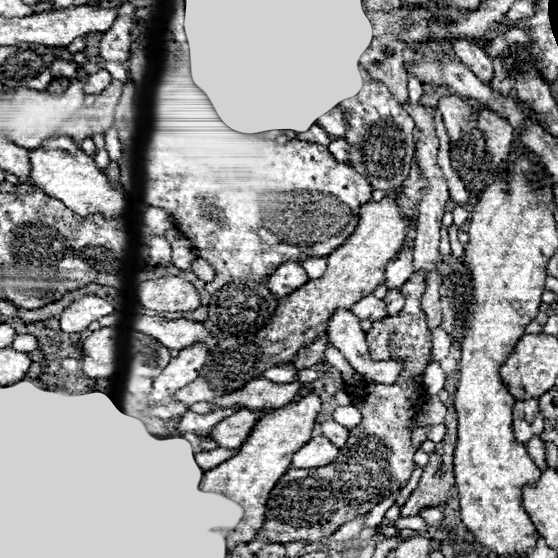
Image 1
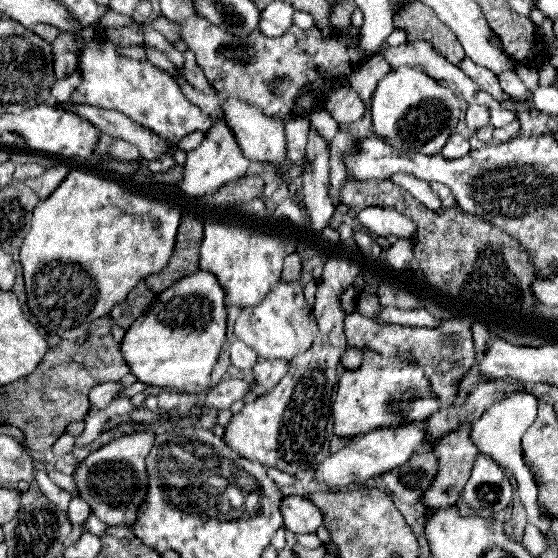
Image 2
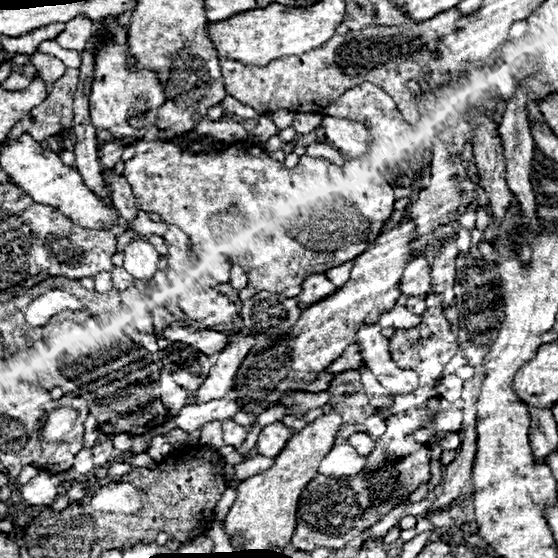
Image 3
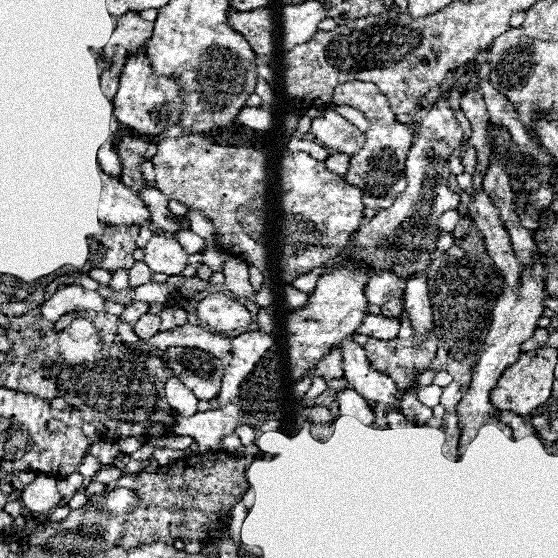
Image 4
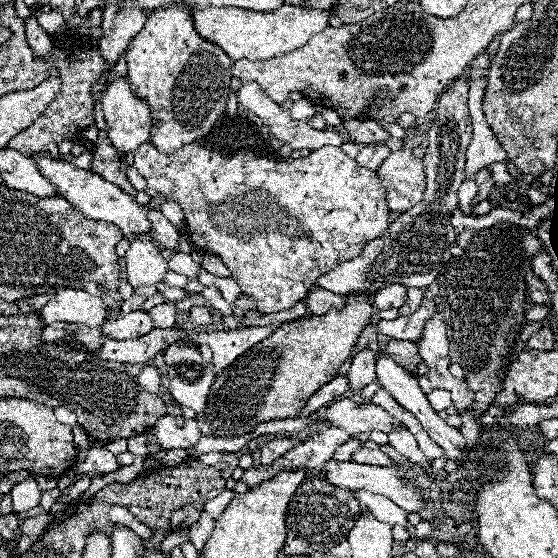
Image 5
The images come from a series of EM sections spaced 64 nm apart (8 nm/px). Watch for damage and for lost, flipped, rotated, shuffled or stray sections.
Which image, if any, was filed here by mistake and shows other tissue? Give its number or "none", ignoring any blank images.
2

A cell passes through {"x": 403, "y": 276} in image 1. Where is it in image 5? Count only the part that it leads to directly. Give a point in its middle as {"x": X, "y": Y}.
{"x": 394, "y": 296}

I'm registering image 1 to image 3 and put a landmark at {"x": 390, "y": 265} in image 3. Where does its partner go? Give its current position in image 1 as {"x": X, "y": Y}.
{"x": 369, "y": 257}

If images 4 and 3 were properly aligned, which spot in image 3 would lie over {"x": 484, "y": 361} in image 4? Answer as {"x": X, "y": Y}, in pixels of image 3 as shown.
{"x": 503, "y": 355}

